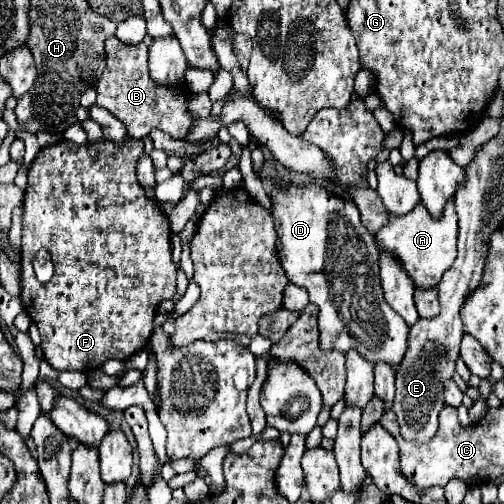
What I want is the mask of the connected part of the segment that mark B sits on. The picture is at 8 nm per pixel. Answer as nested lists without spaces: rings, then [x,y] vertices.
[[[116,36],[106,38],[106,68],[96,84],[98,100],[96,104],[106,108],[128,128],[134,138],[146,138],[154,128],[170,134],[172,138],[184,138],[192,128],[192,114],[188,110],[190,90],[186,84],[162,86],[150,78],[148,72],[148,46],[144,42],[128,46]]]

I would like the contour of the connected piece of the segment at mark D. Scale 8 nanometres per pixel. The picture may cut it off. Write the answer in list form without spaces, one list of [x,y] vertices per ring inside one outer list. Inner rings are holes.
[[[310,182],[304,186],[286,186],[286,188],[272,188],[270,194],[272,202],[272,216],[278,232],[276,252],[280,264],[288,276],[288,280],[296,286],[302,286],[310,294],[310,302],[314,302],[320,310],[318,326],[320,326],[320,346],[322,348],[336,348],[346,352],[348,348],[356,348],[360,356],[370,362],[390,362],[398,368],[408,336],[408,324],[388,308],[384,300],[380,276],[378,276],[378,248],[374,236],[364,228],[360,222],[360,212],[356,204],[334,196],[328,188],[318,182]]]

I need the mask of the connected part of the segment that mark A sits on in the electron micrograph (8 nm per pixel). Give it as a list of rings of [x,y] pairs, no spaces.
[[[448,200],[444,206],[442,218],[434,218],[422,202],[404,216],[388,214],[386,224],[376,234],[378,244],[384,250],[390,250],[398,256],[404,270],[408,270],[410,278],[414,280],[416,288],[430,288],[440,282],[440,276],[454,264],[456,260],[456,240],[458,240],[458,220],[454,210],[454,200]]]

